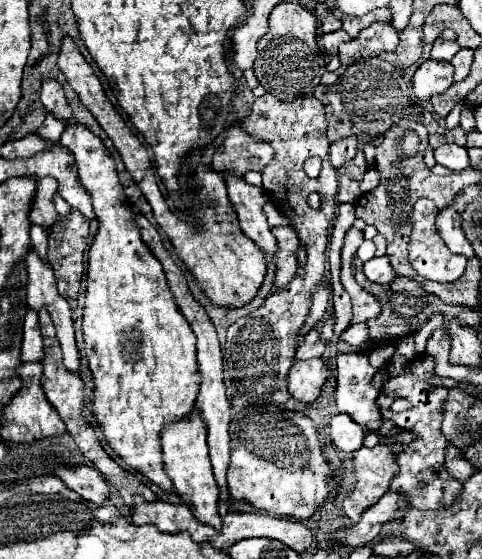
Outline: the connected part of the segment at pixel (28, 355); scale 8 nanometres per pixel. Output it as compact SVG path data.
M28 309L24 317L24 337L22 337L22 361L38 361L38 351L42 351L38 315L34 309Z

